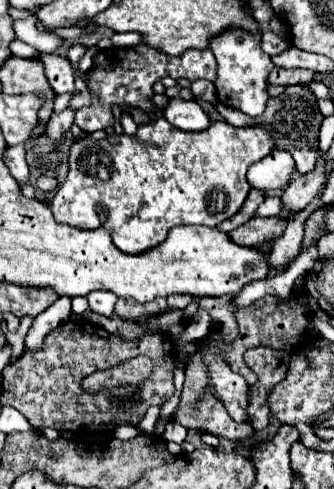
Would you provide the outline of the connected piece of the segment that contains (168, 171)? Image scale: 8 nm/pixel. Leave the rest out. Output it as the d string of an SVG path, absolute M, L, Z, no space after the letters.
M163 117L151 121L149 125L139 125L137 133L133 137L129 135L109 135L105 141L95 141L95 139L79 139L71 145L69 149L69 175L67 175L67 181L59 187L59 191L55 193L55 199L51 201L51 209L53 209L53 215L59 223L65 223L65 225L71 225L71 227L77 227L77 229L99 229L99 227L105 227L111 237L113 237L113 243L123 251L123 253L129 253L129 255L139 255L139 253L145 253L153 247L157 247L159 243L165 241L167 233L171 227L175 225L207 225L207 227L217 227L219 223L231 219L243 205L245 197L249 195L251 191L251 185L247 181L247 169L263 159L265 155L269 155L273 151L273 141L271 141L271 135L261 129L261 127L233 127L225 121L217 121L217 123L211 123L211 127L207 131L201 131L201 133L187 133L187 131L181 131L177 127L171 127Z

